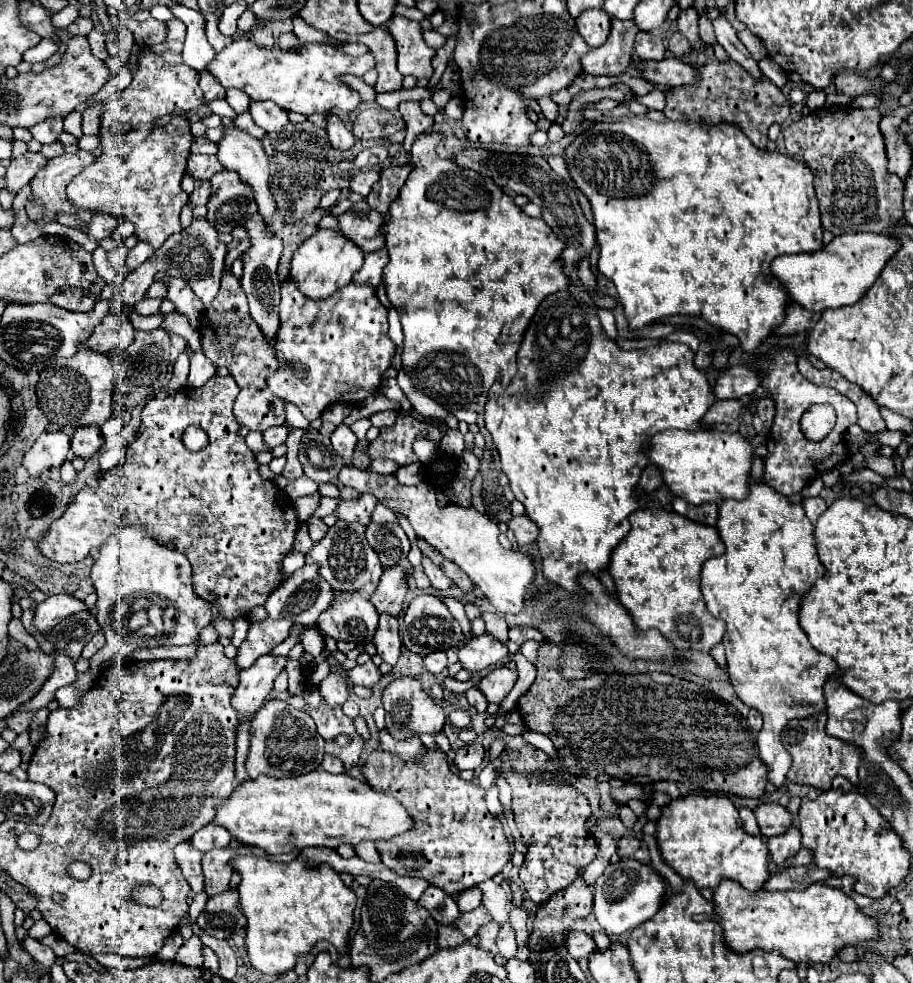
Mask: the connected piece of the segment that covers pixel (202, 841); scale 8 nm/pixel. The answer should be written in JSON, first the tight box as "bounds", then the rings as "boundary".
{"bounds":[191,824,231,852],"boundary":[[[207,824],[203,826],[197,834],[193,834],[191,838],[191,846],[197,848],[199,852],[209,852],[213,848],[227,848],[227,844],[231,842],[231,834],[221,828],[221,826],[213,826]]]}

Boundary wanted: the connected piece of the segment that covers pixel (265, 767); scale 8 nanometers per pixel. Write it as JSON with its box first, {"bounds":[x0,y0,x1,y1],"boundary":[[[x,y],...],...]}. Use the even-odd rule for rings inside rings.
{"bounds":[247,700,325,778],"boundary":[[[269,700],[263,704],[263,708],[257,710],[253,722],[251,722],[251,746],[247,754],[247,774],[251,778],[257,778],[261,774],[283,778],[283,776],[297,776],[307,774],[311,770],[317,770],[323,760],[323,746],[325,740],[317,734],[313,718],[297,708],[287,708],[289,704],[283,700]]]}

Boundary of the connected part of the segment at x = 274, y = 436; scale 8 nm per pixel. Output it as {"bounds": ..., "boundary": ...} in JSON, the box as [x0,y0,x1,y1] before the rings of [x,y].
{"bounds":[263,426,289,450],"boundary":[[[281,426],[281,428],[273,428],[273,430],[265,430],[265,432],[263,432],[263,440],[265,440],[267,448],[269,448],[269,450],[273,450],[275,446],[285,444],[287,434],[289,434],[289,432],[285,430],[285,426]]]}

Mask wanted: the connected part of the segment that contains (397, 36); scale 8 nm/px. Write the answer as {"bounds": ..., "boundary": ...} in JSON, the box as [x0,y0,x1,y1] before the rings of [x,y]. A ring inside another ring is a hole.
{"bounds":[387,16,435,76],"boundary":[[[393,16],[387,22],[387,30],[391,32],[397,52],[399,52],[399,72],[403,76],[431,76],[431,58],[435,54],[433,48],[429,48],[423,40],[421,24],[415,20],[409,20],[405,16]]]}

